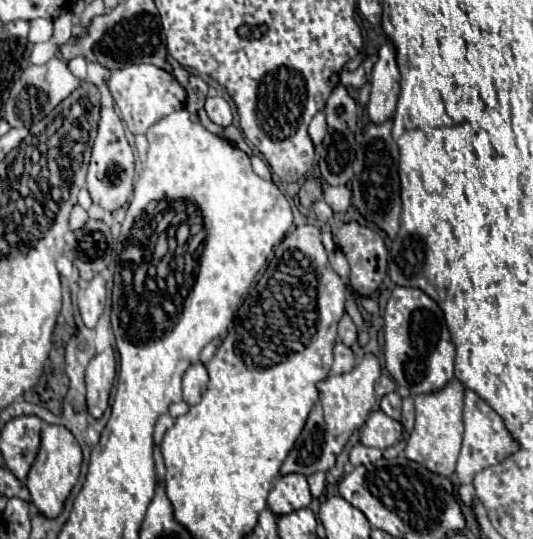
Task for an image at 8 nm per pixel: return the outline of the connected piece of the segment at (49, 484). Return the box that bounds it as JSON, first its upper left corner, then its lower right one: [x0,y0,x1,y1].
[26,425,82,517]

